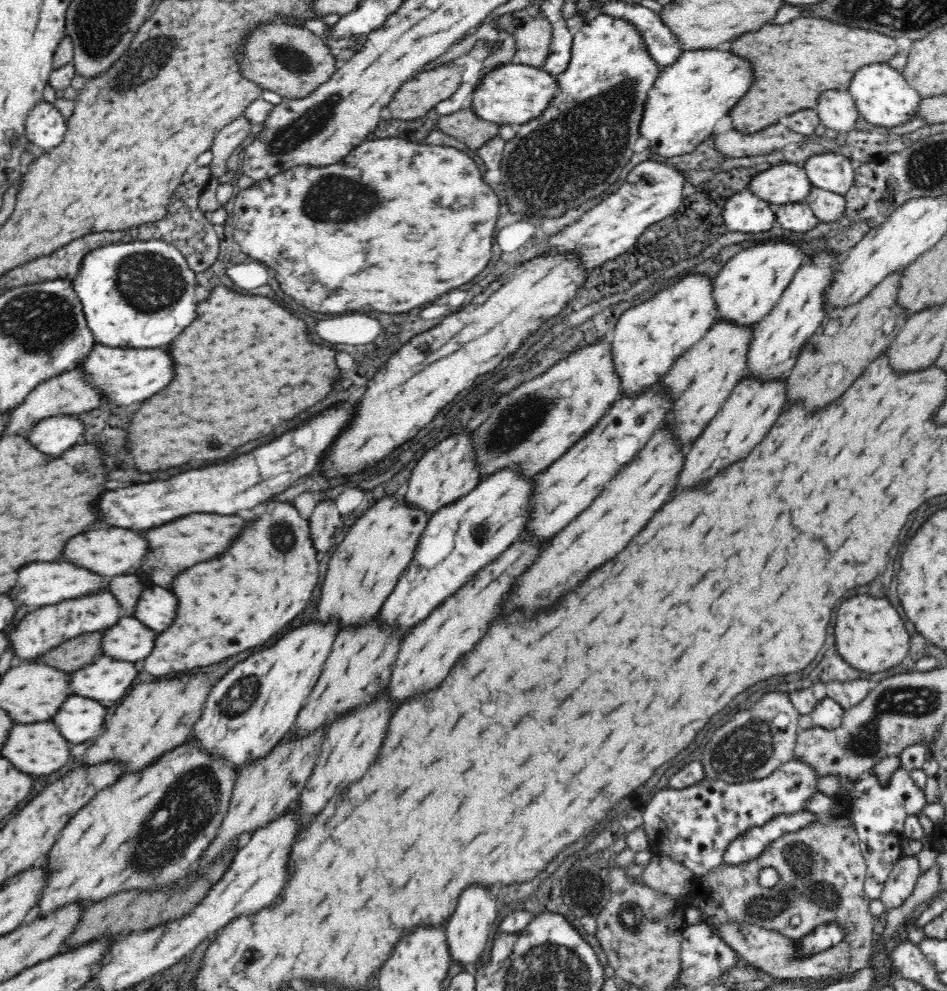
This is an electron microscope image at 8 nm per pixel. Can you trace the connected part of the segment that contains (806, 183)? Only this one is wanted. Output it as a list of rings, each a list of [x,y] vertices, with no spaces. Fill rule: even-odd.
[[[781,161],[751,178],[749,191],[773,206],[804,202],[813,184],[804,167]]]

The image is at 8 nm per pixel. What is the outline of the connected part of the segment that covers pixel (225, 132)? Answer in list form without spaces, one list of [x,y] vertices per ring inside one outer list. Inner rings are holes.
[[[243,114],[231,123],[215,136],[210,148],[213,159],[208,165],[208,169],[209,173],[216,178],[222,177],[226,172],[228,158],[250,133],[251,123]]]

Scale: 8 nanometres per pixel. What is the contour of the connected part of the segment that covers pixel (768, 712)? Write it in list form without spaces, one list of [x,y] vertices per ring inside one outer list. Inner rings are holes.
[[[789,693],[764,694],[754,706],[734,714],[732,720],[728,720],[712,734],[710,744],[704,746],[698,759],[705,776],[728,784],[740,784],[771,775],[781,764],[793,758],[796,737],[800,731],[799,716]],[[780,713],[790,716],[788,727],[784,730],[774,724],[774,718]]]

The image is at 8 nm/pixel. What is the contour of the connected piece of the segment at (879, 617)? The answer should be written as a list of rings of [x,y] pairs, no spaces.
[[[854,596],[844,600],[836,612],[836,646],[842,658],[856,670],[874,674],[894,668],[910,650],[908,632],[898,610],[886,598]]]

